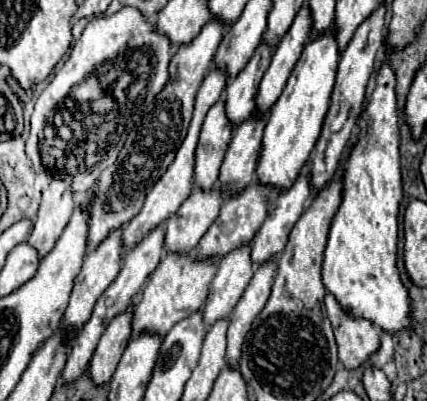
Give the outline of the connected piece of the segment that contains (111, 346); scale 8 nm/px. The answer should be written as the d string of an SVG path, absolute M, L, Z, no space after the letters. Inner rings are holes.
M128 305L120 315L116 315L106 327L100 343L90 361L90 373L98 385L104 385L114 375L114 369L132 337L132 317L134 307Z

